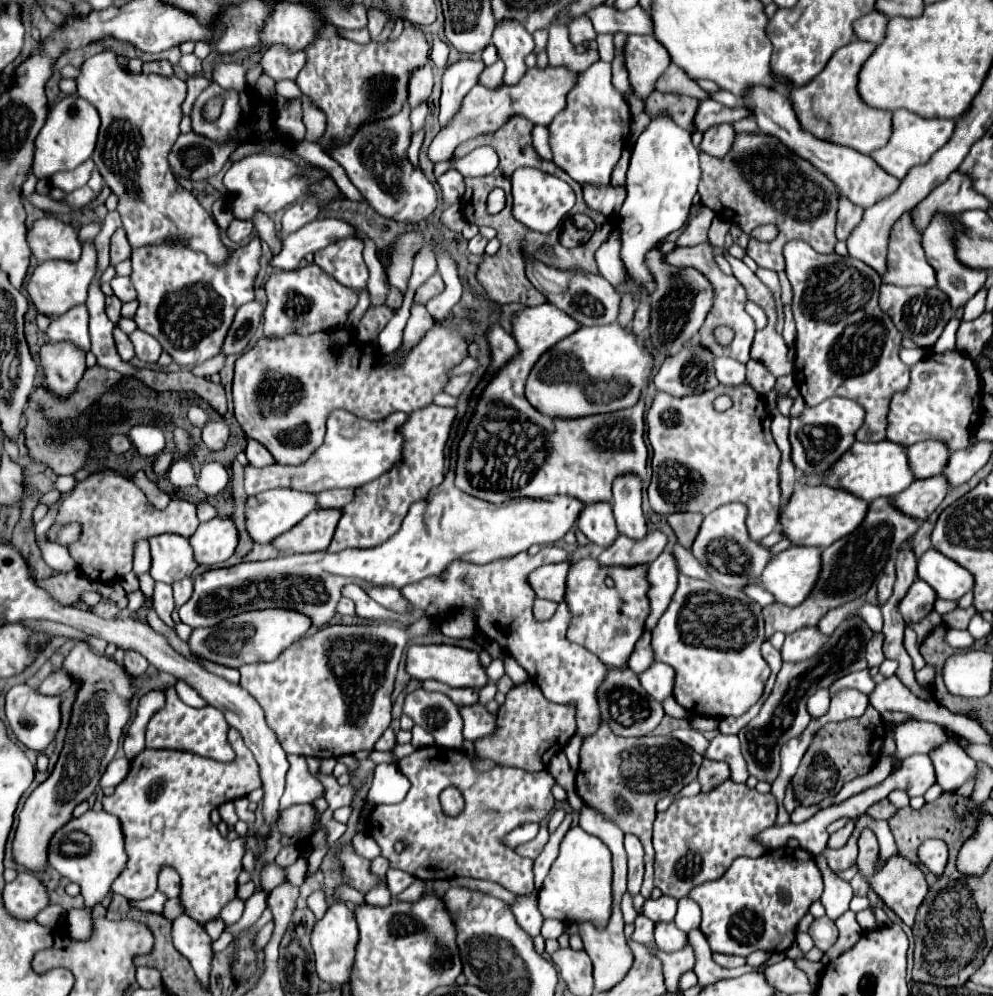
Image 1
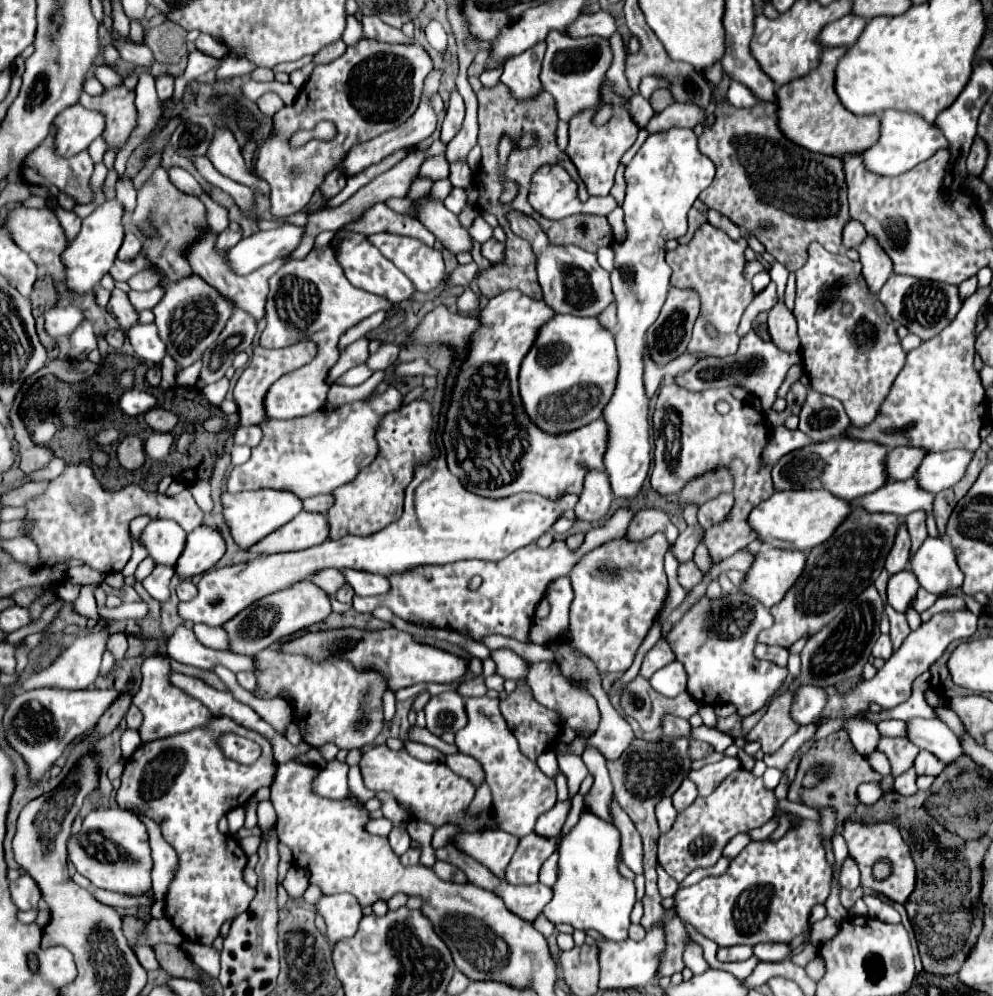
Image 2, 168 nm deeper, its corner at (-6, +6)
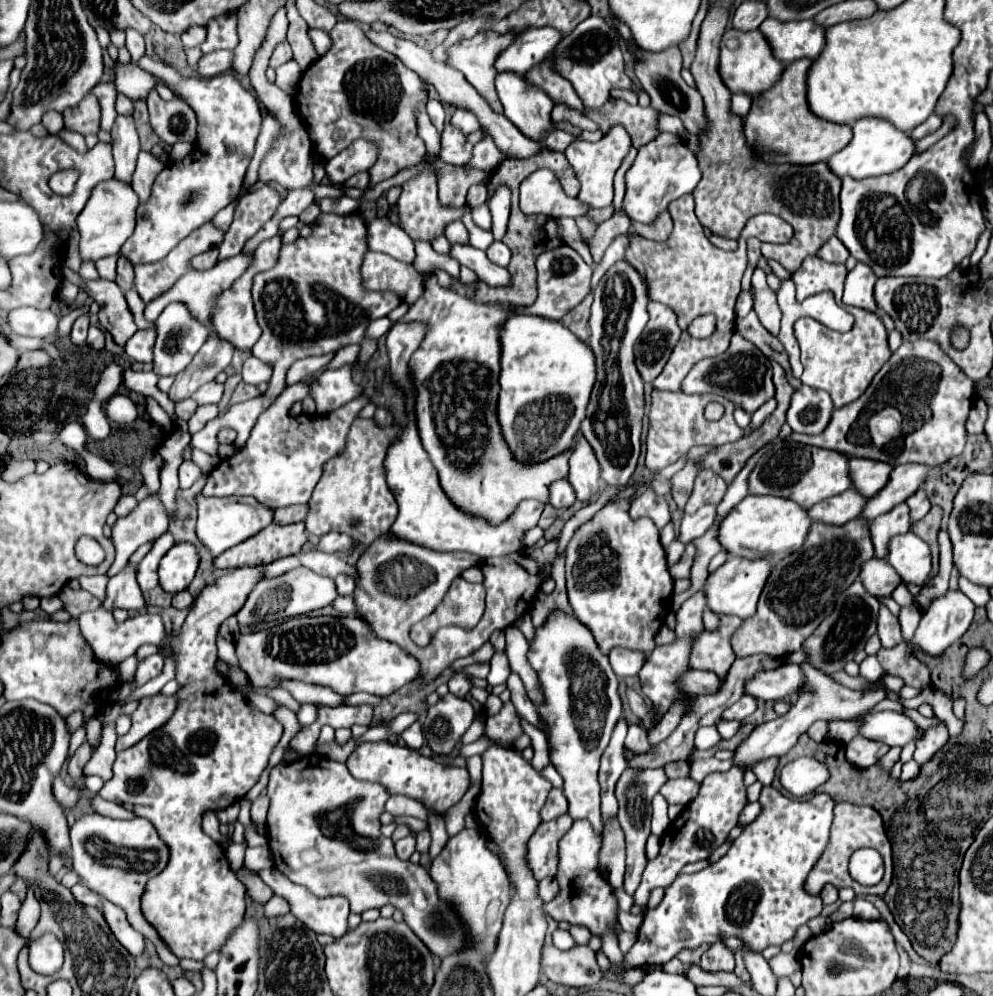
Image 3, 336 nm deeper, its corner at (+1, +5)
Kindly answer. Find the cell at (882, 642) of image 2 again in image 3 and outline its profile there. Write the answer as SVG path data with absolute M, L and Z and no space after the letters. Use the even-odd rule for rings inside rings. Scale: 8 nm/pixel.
M900 642L894 648L880 648L880 652L876 654L884 672L898 676L904 680L904 684L914 686L918 690L930 686L930 668L920 662L912 650L908 648L906 642Z

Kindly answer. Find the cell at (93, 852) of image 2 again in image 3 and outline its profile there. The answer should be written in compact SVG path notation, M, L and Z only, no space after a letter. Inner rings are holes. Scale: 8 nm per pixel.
M92 812L92 814L82 816L70 828L70 840L72 840L72 864L80 880L84 880L86 886L94 890L96 894L100 894L102 898L120 906L126 912L126 918L132 924L132 928L144 934L156 946L158 956L162 960L174 960L176 964L176 958L162 944L154 928L146 924L138 906L138 900L144 892L146 882L166 868L168 856L170 856L168 846L158 836L154 824L138 816L132 820L114 820L114 818L106 818L106 816Z

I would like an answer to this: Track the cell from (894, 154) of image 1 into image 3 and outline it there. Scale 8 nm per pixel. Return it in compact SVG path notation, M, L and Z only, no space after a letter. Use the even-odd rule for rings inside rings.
M860 118L852 126L852 140L828 160L828 168L838 178L852 176L858 180L858 178L890 174L890 172L902 168L902 164L906 164L912 156L914 156L914 142L908 138L908 134L898 132L892 124L886 124L886 120Z

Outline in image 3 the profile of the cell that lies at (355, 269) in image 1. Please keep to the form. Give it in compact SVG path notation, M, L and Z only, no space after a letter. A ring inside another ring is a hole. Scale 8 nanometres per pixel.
M368 252L366 254L364 264L362 264L362 278L364 278L366 288L370 288L370 290L394 290L400 294L400 298L406 304L414 304L424 292L424 278L412 268L412 264L398 262L392 256L380 254L380 252Z

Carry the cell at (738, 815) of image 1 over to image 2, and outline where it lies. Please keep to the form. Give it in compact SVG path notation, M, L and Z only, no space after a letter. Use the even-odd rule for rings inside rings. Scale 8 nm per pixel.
M737 769L729 775L709 797L697 797L685 811L681 811L667 833L659 837L659 865L675 879L683 881L693 869L713 867L723 847L741 831L765 825L777 813L779 799L775 791L763 785L763 779L753 777L751 771Z

